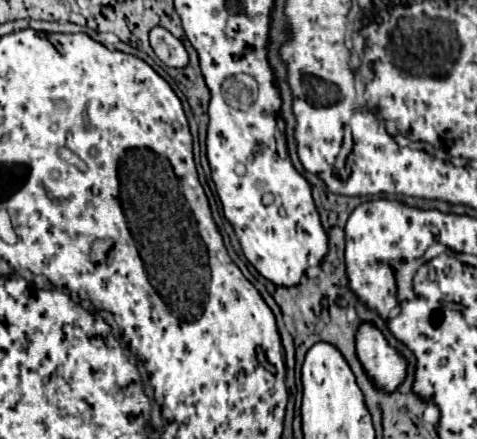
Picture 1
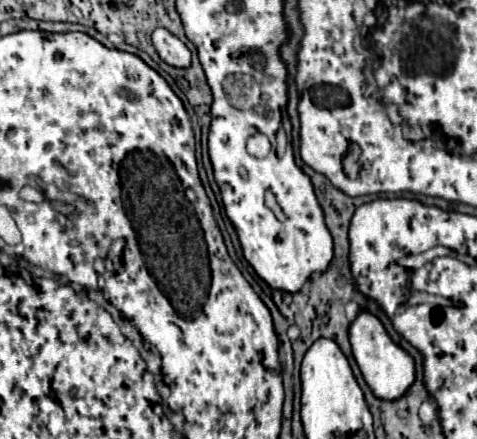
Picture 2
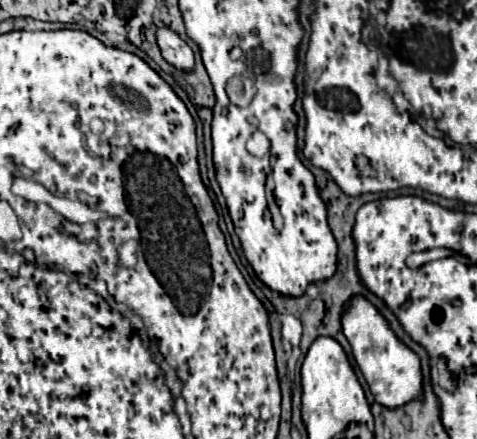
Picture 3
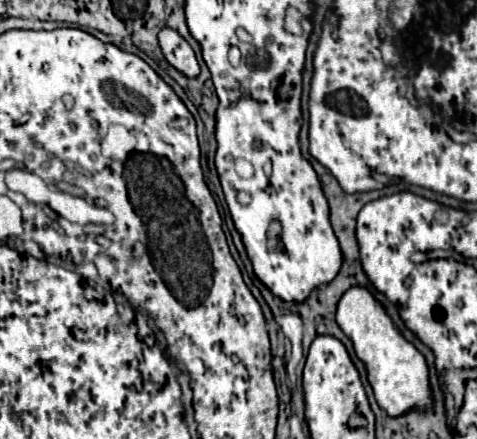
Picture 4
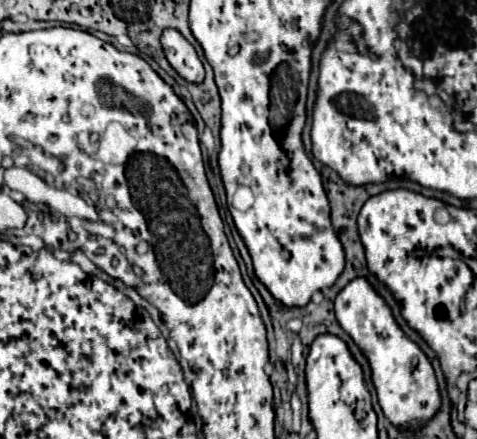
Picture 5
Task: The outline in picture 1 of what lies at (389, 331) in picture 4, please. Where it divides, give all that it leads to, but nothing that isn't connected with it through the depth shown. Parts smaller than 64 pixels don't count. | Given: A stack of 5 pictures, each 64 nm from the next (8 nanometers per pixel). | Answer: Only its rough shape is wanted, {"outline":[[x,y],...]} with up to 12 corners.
{"outline":[[362,324],[356,350],[378,388],[394,392],[406,376],[406,360],[378,328]]}

